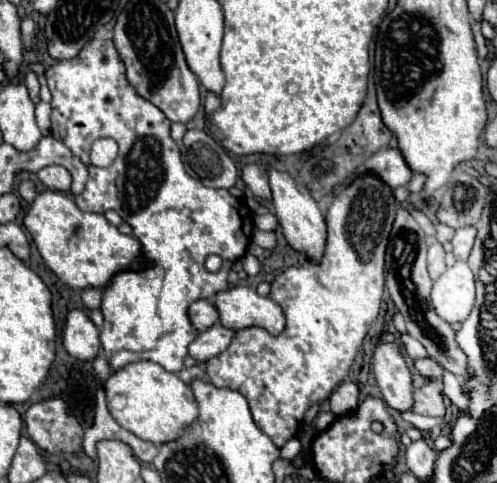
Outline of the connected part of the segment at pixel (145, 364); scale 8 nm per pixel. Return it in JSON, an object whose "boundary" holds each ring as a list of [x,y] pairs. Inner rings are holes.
{"boundary":[[[138,360],[112,372],[104,382],[104,390],[106,404],[114,420],[138,438],[154,444],[178,438],[178,434],[182,434],[182,430],[198,416],[198,406],[190,386],[184,384],[174,372],[168,372],[150,360]]]}

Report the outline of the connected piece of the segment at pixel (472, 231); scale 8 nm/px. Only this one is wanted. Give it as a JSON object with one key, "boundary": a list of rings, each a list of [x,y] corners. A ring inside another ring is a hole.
{"boundary":[[[472,226],[456,230],[456,234],[452,238],[452,246],[454,246],[452,254],[456,260],[468,260],[470,250],[474,246],[474,238],[476,238],[476,228],[472,228]]]}

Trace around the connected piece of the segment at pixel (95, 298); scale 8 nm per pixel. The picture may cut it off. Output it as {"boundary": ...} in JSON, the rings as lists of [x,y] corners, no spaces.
{"boundary":[[[84,288],[82,290],[82,302],[86,308],[100,308],[102,302],[102,290],[100,288]]]}

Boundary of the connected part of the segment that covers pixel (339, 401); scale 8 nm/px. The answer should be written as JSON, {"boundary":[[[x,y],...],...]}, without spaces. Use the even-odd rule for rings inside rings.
{"boundary":[[[344,382],[340,384],[332,396],[330,396],[330,408],[336,416],[344,416],[344,414],[350,414],[358,408],[358,396],[360,396],[360,390],[354,382]]]}

